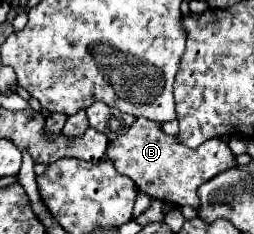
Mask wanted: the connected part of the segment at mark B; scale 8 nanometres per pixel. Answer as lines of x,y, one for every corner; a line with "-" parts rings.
137,117
125,135
109,143
107,157
115,163
121,175
131,177
139,191
147,193
149,197
177,207
191,205
195,209
199,207
197,189
203,185
203,181
209,181
219,173
237,167
235,155
221,137
205,141
199,149
189,149
175,135
167,135
161,129
161,123
149,121
145,117

